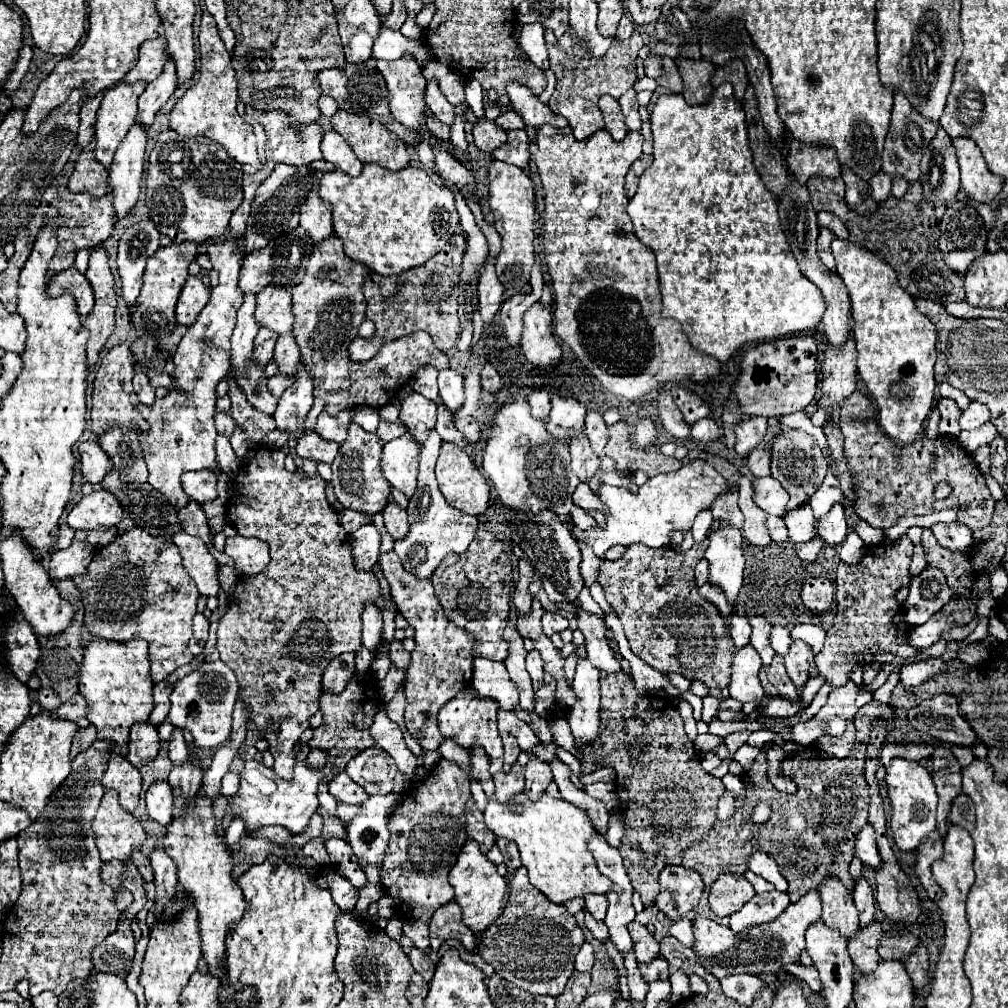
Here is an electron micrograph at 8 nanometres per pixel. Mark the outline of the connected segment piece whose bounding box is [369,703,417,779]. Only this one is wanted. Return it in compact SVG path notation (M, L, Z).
M383 703L379 705L379 709L375 713L375 719L373 719L373 725L369 727L369 733L375 741L375 745L395 759L397 769L401 773L405 773L409 779L413 779L417 757L405 745L405 739L403 739L399 725L387 717L387 709Z

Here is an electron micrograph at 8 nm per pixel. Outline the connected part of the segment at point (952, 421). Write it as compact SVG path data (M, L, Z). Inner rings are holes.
M941 399L937 403L939 411L941 411L941 421L939 421L939 433L941 435L949 435L955 437L959 433L959 417L961 411L957 407L957 403L953 399Z

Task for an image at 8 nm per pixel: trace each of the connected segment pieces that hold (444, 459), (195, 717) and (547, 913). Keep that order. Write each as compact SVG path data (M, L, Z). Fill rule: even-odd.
M443 443L435 473L441 493L453 507L467 515L481 515L487 509L489 485L457 445Z
M223 661L203 663L199 669L191 671L187 677L177 681L171 693L169 721L179 729L187 729L193 735L193 743L197 747L219 747L229 739L231 733L231 715L237 699L237 689L237 677L229 665L225 665Z
M519 867L507 875L509 901L497 921L489 925L479 943L477 953L519 989L533 995L559 995L573 973L575 955L583 945L583 931L577 927L575 917L565 909L549 901L539 889L533 889L527 877L527 869Z

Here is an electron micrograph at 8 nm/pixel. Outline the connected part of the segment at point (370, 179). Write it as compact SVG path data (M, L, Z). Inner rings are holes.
M363 165L359 177L351 177L339 169L327 171L319 181L319 197L331 205L333 229L343 241L345 255L353 261L361 261L371 271L381 275L393 275L423 265L449 241L451 235L455 235L459 225L453 191L449 187L437 185L423 169L415 167L387 171L379 165Z

